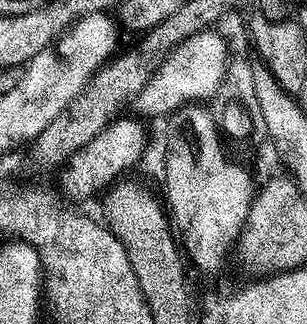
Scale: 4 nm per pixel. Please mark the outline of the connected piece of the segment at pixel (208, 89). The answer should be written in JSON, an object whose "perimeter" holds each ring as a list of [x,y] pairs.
{"perimeter":[[[216,29],[196,33],[173,50],[159,67],[156,76],[146,84],[137,96],[134,107],[144,115],[168,115],[187,103],[200,103],[203,99],[211,100],[220,94],[230,66],[229,44]]]}

